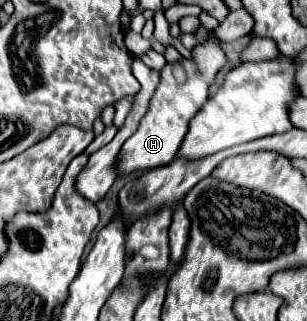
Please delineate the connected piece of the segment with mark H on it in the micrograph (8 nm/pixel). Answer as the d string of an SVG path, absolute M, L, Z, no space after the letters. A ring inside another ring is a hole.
M214 30L206 32L204 40L198 42L196 48L192 48L190 58L182 58L178 62L170 62L160 72L160 84L150 100L148 112L140 120L138 130L124 142L124 152L120 154L120 172L134 172L144 168L156 168L164 166L174 160L174 156L180 150L180 144L188 132L190 120L202 110L202 106L208 102L210 86L214 86L218 70L228 64L228 56L224 48L220 46L218 36Z

